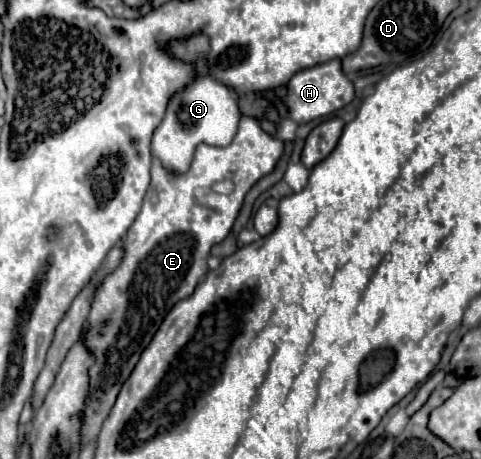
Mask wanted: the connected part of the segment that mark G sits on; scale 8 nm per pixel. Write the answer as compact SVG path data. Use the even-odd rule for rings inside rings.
M198 32L198 34L190 34L190 38L174 38L174 42L166 44L166 50L172 58L178 58L194 66L194 80L172 96L162 124L154 130L152 154L158 156L168 170L186 172L192 162L194 150L200 144L228 146L232 142L242 114L238 110L238 104L232 92L222 82L218 82L210 74L210 68L206 66L206 54L208 54L206 34Z

